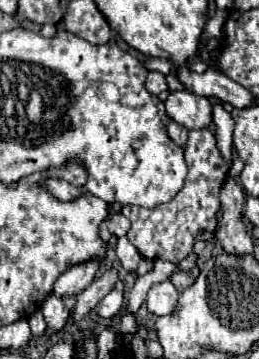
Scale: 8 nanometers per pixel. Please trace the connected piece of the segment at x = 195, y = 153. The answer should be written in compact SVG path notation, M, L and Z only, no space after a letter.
M207 128L189 132L189 140L185 146L185 162L189 168L185 186L171 202L159 204L151 210L141 206L123 206L121 210L123 216L127 216L131 222L127 238L147 260L169 260L177 264L193 250L199 232L213 230L217 226L217 212L221 206L219 190L227 178L229 166L217 148L215 136Z

